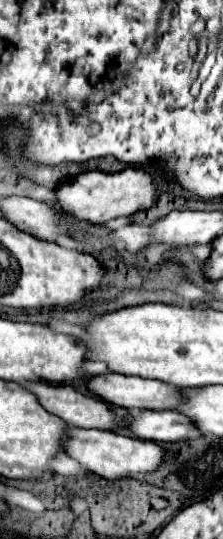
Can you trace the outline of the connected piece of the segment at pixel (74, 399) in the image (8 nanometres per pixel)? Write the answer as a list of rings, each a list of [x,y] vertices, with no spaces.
[[[27,383],[25,387],[29,387],[37,395],[39,403],[49,413],[61,417],[73,427],[103,431],[115,431],[119,427],[113,407],[95,395],[77,391],[69,385]]]

